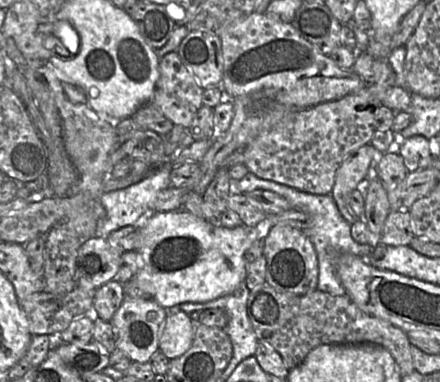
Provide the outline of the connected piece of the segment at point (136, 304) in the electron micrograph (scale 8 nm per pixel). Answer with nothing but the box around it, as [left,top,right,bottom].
[110,298,167,362]

